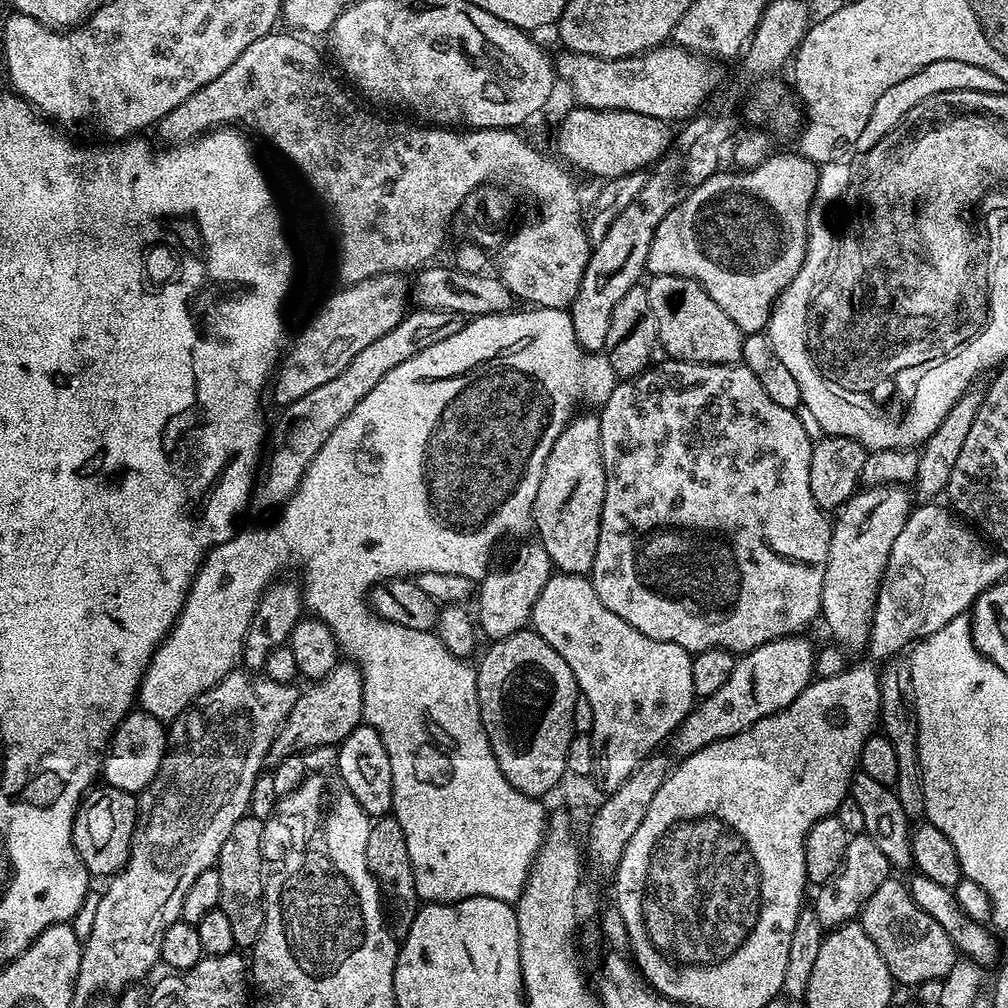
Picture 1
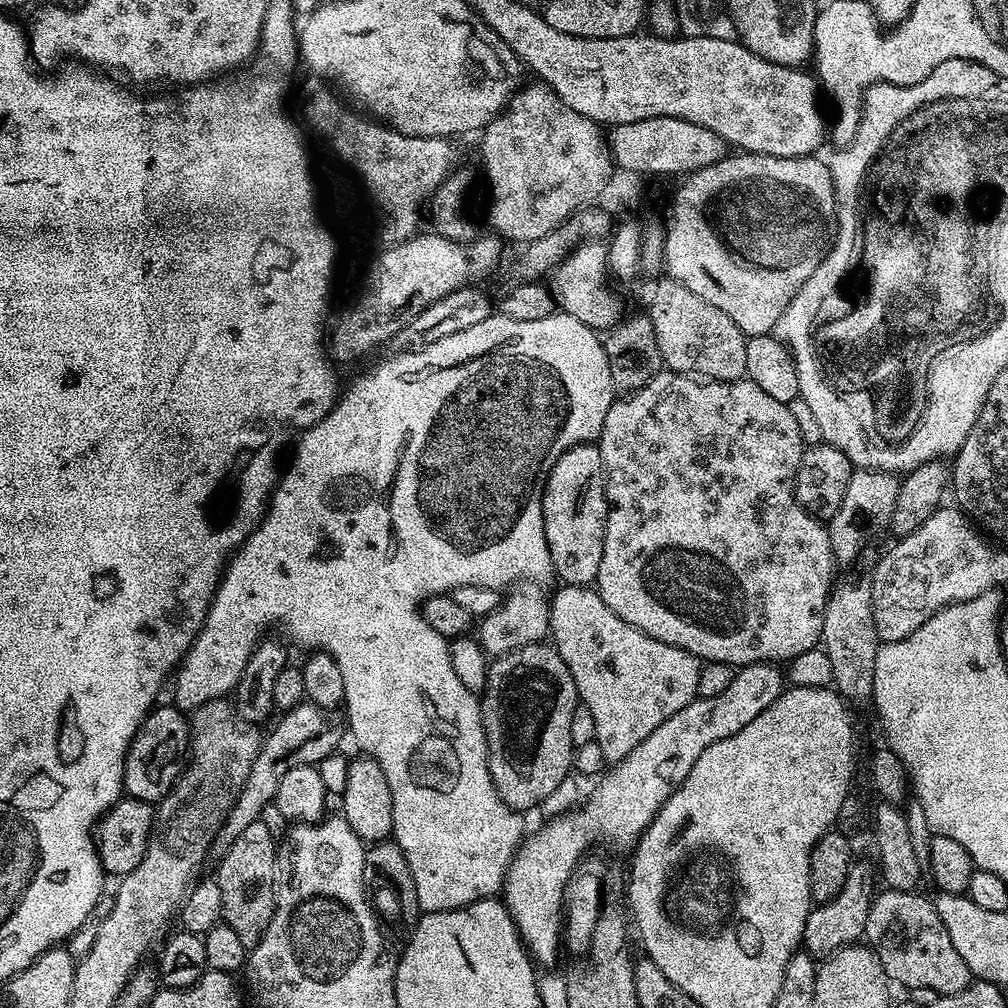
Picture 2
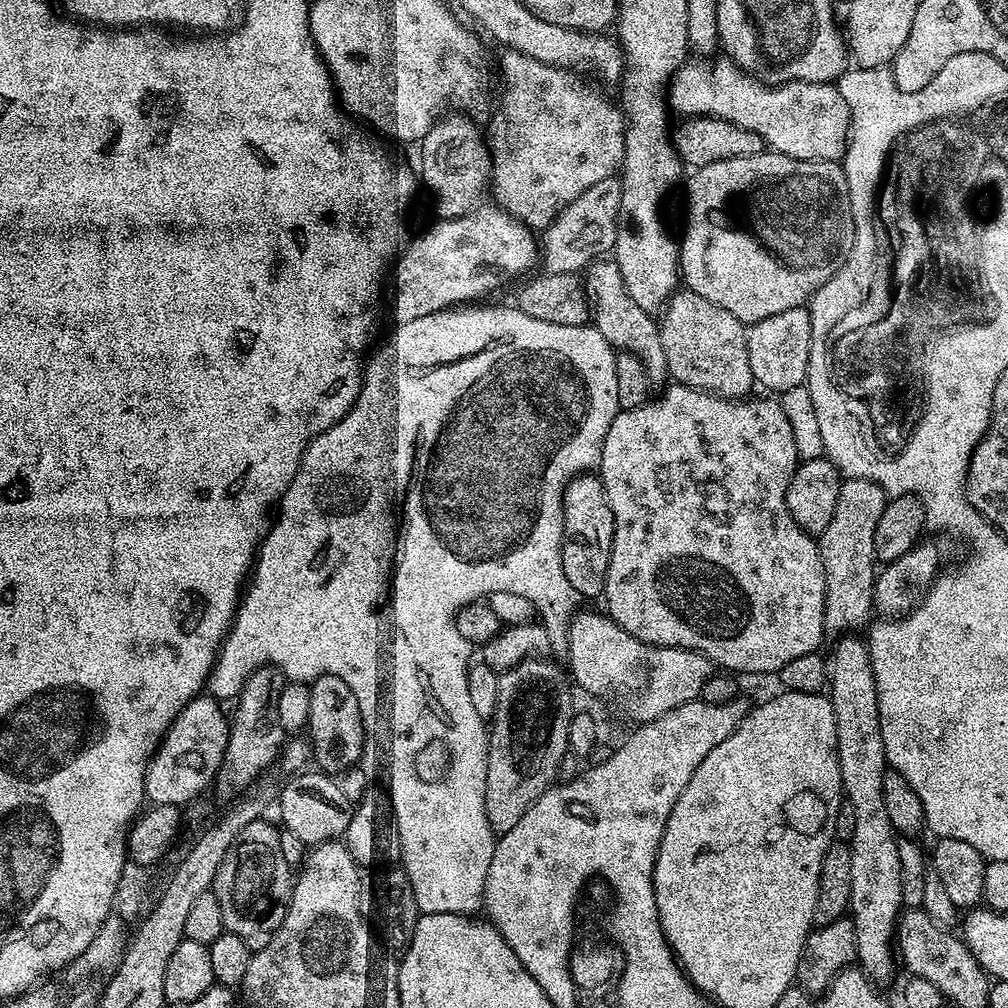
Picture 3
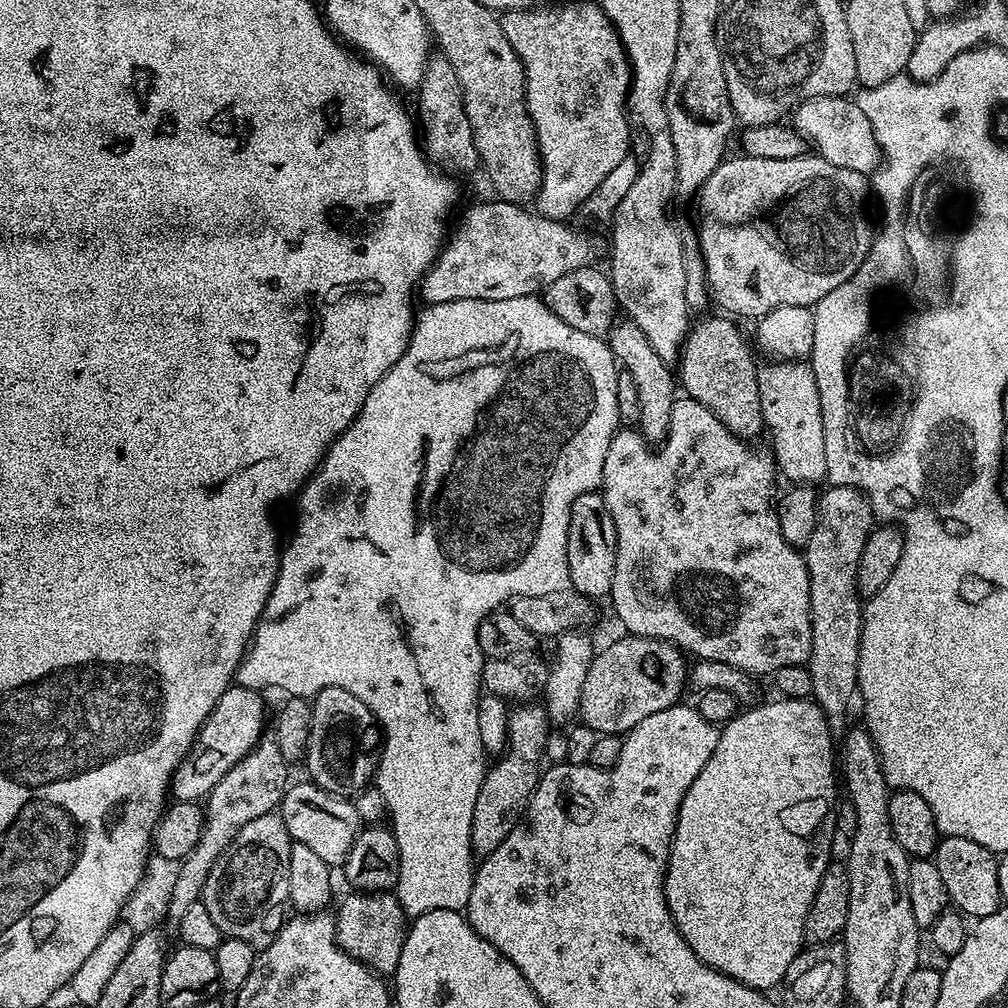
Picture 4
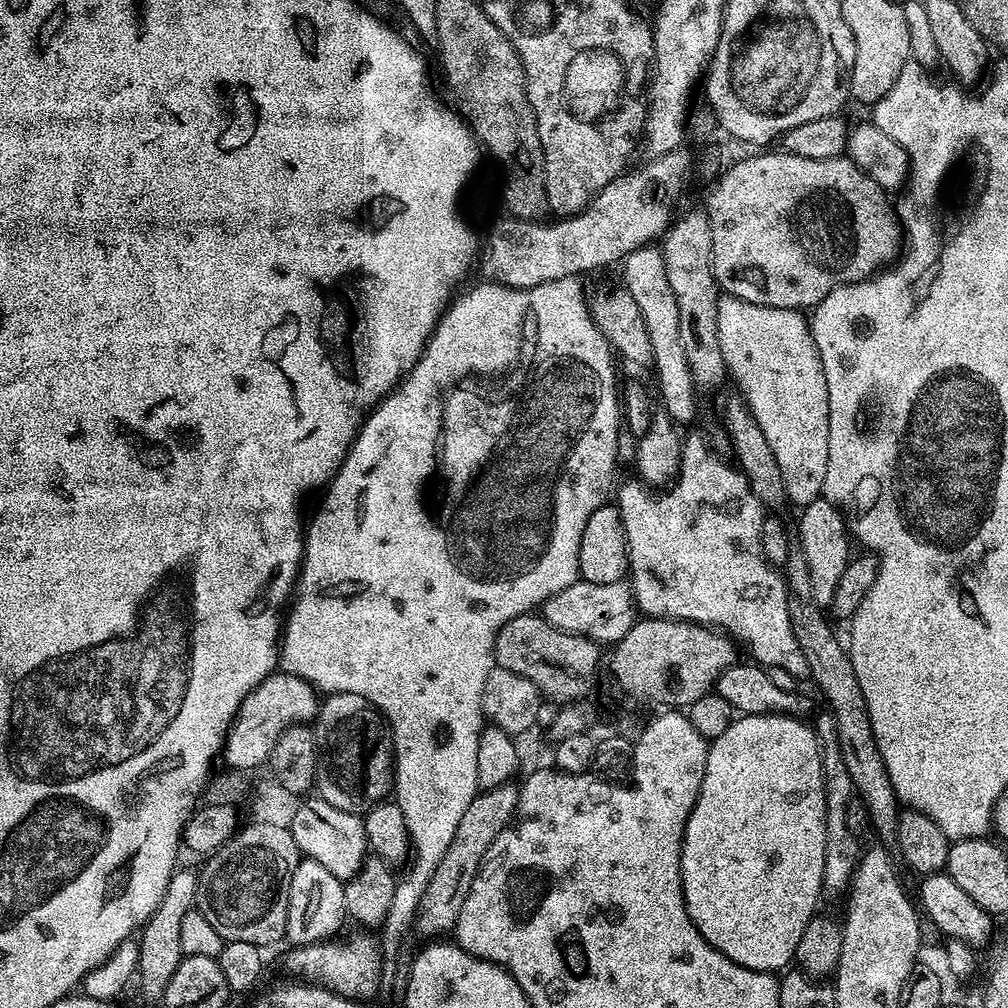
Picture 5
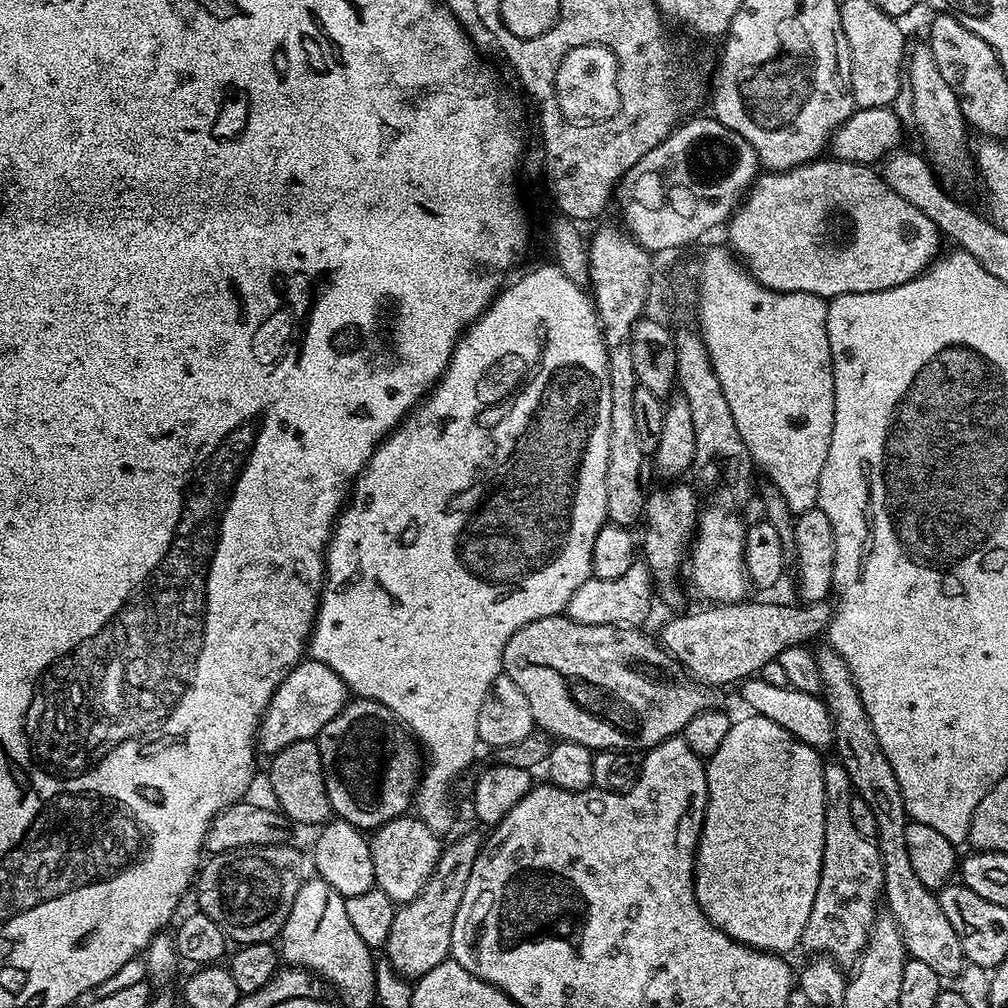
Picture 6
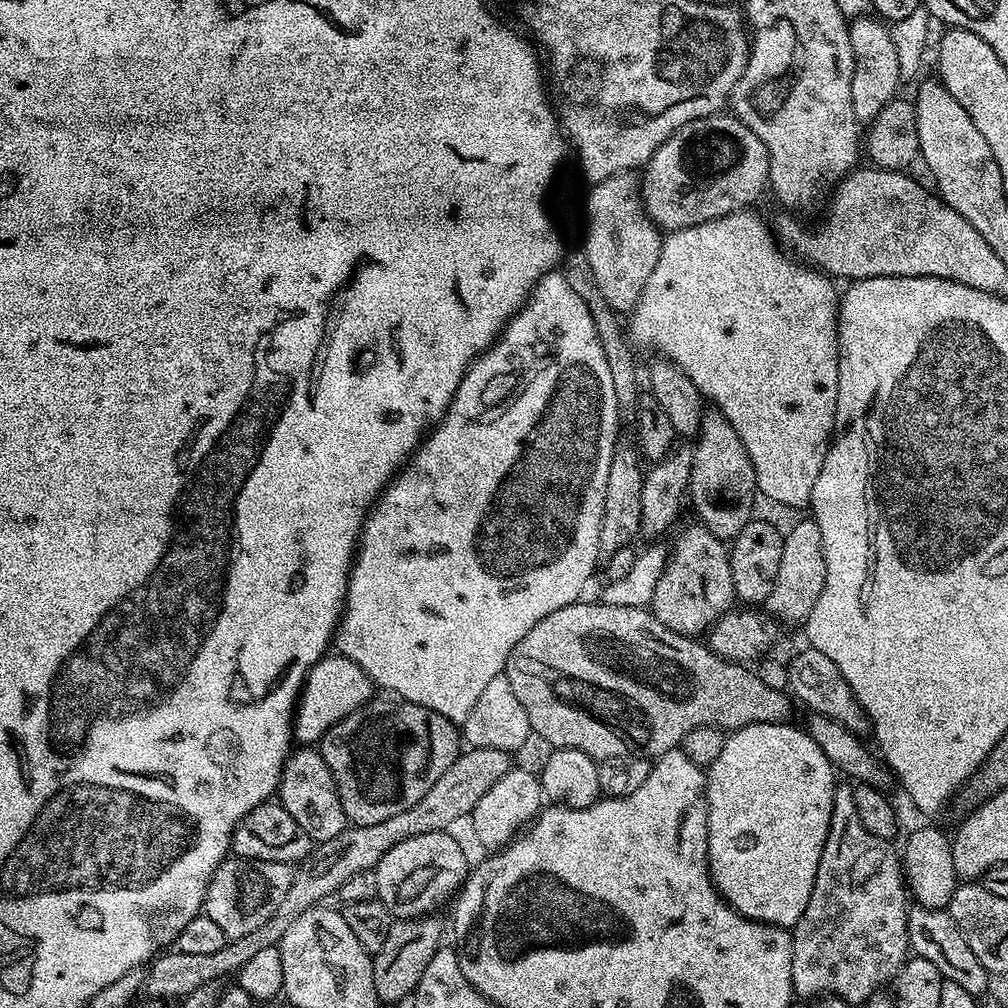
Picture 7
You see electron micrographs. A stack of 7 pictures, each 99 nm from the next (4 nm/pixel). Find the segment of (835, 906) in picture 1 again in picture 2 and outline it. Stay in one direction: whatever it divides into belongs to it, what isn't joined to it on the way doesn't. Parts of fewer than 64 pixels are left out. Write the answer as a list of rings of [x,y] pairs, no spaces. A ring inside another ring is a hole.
[[[853,863],[850,874],[846,874],[846,883],[842,886],[842,890],[838,890],[838,894],[834,894],[830,902],[816,904],[806,918],[803,951],[817,958],[827,958],[840,948],[863,941],[866,918],[870,914],[874,889],[877,887],[875,884],[878,884],[878,880],[874,875],[873,865],[871,868],[868,864]]]

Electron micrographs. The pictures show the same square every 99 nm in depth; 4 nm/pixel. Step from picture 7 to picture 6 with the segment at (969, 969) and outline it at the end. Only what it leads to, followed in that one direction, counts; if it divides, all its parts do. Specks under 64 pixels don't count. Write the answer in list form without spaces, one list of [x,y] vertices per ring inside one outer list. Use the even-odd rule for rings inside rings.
[[[830,646],[815,649],[816,665],[820,674],[820,687],[822,689],[822,699],[828,713],[832,719],[832,738],[834,741],[834,752],[841,764],[846,766],[846,774],[850,774],[850,782],[855,795],[870,806],[870,811],[877,819],[877,834],[875,837],[876,845],[880,848],[882,858],[882,876],[884,878],[884,894],[882,897],[886,908],[889,908],[891,919],[895,920],[900,927],[900,937],[904,939],[904,951],[911,959],[926,962],[930,970],[934,970],[941,978],[956,978],[963,971],[966,961],[962,942],[958,934],[954,934],[954,926],[942,914],[939,895],[933,889],[922,886],[918,882],[918,874],[914,874],[914,865],[910,862],[910,853],[906,851],[906,830],[910,823],[910,817],[902,790],[898,786],[898,778],[894,778],[894,766],[886,758],[882,746],[878,742],[878,734],[874,734],[874,726],[866,714],[866,706],[862,702],[862,694],[858,694],[858,686],[850,674],[850,666],[846,666],[843,658]]]

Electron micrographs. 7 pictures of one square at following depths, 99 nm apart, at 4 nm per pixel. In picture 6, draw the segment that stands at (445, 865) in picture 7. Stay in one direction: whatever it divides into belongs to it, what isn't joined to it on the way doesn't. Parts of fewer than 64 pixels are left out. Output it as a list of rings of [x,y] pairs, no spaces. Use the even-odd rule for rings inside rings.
[[[405,814],[381,824],[371,833],[372,857],[376,887],[381,888],[397,905],[410,902],[432,877],[442,851],[441,837],[415,815]]]

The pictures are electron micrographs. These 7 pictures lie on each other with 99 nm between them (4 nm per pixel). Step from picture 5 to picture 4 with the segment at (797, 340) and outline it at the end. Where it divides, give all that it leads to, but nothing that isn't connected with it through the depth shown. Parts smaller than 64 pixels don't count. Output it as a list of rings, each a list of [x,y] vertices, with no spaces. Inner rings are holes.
[[[768,362],[757,374],[758,390],[767,435],[772,435],[771,449],[776,458],[779,475],[796,486],[816,486],[828,475],[826,470],[826,442],[822,442],[822,406],[818,398],[818,382],[811,367],[804,362]]]

